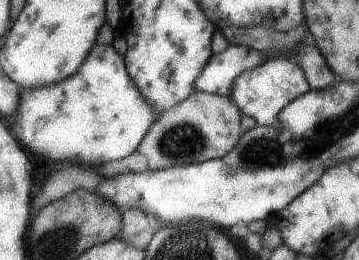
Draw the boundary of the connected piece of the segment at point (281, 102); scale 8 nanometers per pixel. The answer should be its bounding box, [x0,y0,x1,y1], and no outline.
[229,56,311,130]

